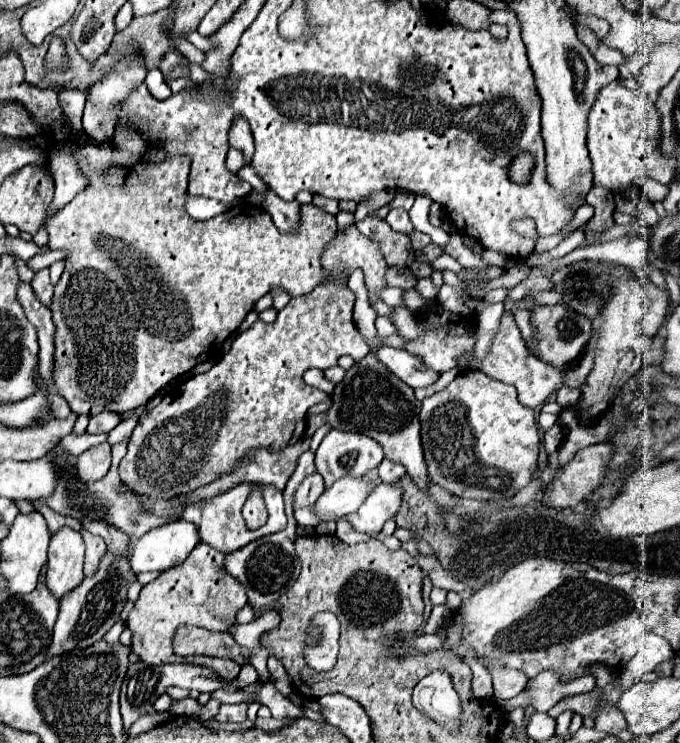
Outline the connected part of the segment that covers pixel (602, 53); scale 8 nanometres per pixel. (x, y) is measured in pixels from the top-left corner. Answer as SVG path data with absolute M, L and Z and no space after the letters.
M599 43L599 47L593 51L593 57L601 63L601 65L621 65L623 63L623 55L617 51L617 49L611 49L607 47L605 43Z

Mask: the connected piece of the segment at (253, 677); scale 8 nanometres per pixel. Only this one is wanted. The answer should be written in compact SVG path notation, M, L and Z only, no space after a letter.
M245 665L239 671L239 675L235 677L235 681L231 681L231 685L235 685L237 689L245 689L245 687L249 687L253 683L259 683L259 675L257 675L257 671L255 671L253 665Z

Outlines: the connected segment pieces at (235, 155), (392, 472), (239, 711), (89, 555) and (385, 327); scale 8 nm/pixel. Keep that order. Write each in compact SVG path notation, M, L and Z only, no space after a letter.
M229 149L227 153L227 169L231 169L231 173L237 173L239 169L243 169L247 165L243 153L239 153L239 149Z
M383 459L377 471L385 483L397 483L405 475L405 467L401 463L393 463L391 459Z
M247 703L237 705L221 705L217 721L245 721L247 719Z
M81 531L81 533L83 533L83 539L85 539L85 545L87 545L87 553L85 553L85 577L91 577L91 575L95 575L95 571L99 567L99 561L101 561L101 557L103 557L103 553L107 549L105 549L103 539L99 539L97 535L93 535L89 531Z
M377 317L375 319L375 327L377 327L377 335L379 337L387 337L387 335L395 333L395 327L393 327L389 317Z

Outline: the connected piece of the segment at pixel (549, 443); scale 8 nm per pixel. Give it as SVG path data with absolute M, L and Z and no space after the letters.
M557 421L555 425L548 430L544 437L543 443L548 456L556 455L559 447L564 439L563 426L560 421Z

